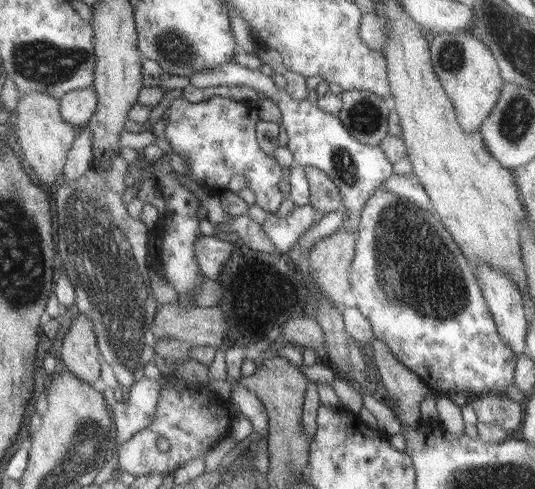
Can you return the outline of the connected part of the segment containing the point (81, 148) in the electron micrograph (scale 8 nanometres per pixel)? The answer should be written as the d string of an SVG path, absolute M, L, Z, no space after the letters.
M87 126L75 138L65 162L65 180L75 180L93 167L91 133Z

